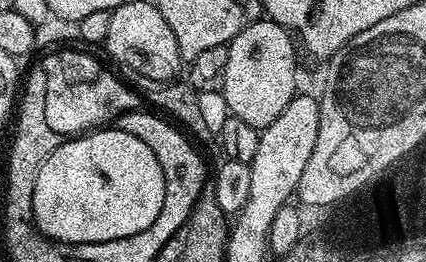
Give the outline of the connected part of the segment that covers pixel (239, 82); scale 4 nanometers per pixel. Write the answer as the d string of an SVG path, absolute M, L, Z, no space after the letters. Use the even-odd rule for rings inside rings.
M267 18L255 20L250 26L243 28L240 33L228 44L226 54L226 70L222 77L222 91L224 101L231 115L242 118L250 126L257 130L262 130L286 110L286 106L292 101L293 96L297 95L296 88L296 52L298 44L294 39L293 33L281 24L276 24Z

